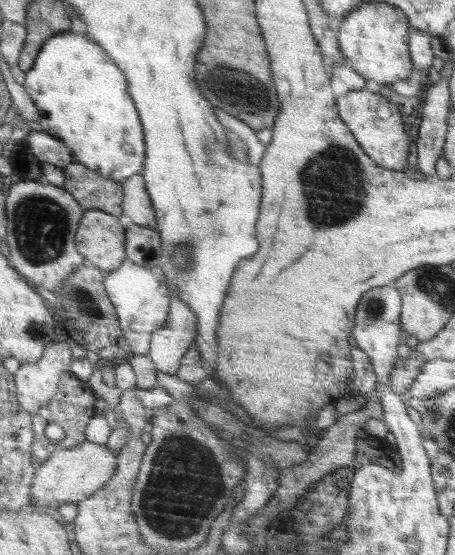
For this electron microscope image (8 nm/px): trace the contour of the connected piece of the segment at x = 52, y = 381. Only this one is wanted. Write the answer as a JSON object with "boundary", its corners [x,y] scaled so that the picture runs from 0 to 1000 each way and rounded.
{"boundary":[[[154,611],[116,616],[103,634],[99,634],[97,645],[90,645],[86,652],[48,656],[35,670],[35,686],[40,714],[44,715],[46,730],[51,730],[55,737],[79,744],[121,719],[125,706],[130,706],[134,685],[138,685],[147,670],[158,670],[156,663],[163,652],[165,623]]]}

